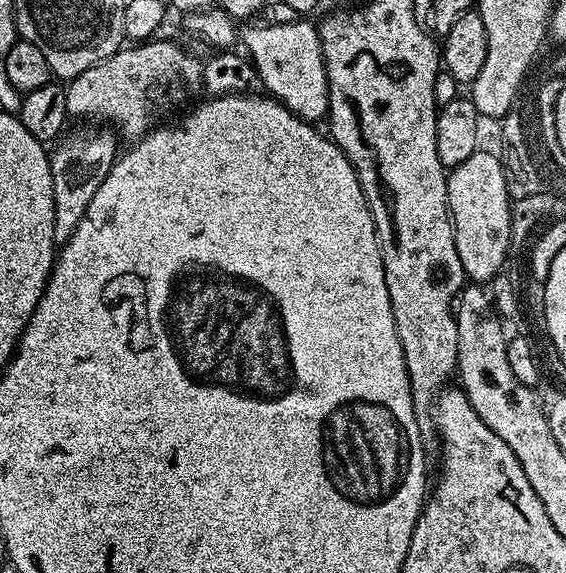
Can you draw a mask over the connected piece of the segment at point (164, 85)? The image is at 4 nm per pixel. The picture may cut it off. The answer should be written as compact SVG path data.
M155 37L137 45L123 46L112 57L92 65L92 69L84 69L76 78L65 84L67 116L78 118L78 121L94 121L90 119L111 119L115 123L117 134L123 140L137 141L151 129L163 122L169 111L177 109L181 103L189 104L194 94L203 90L203 60L197 59L190 51L185 51L178 43L170 39Z

